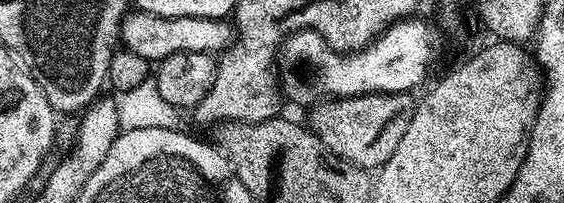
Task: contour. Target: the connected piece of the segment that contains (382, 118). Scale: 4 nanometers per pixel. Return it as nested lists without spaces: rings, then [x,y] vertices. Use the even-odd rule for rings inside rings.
[[[366,93],[363,97],[345,97],[317,106],[313,132],[340,159],[367,171],[377,170],[390,158],[404,139],[416,101],[410,93]]]

